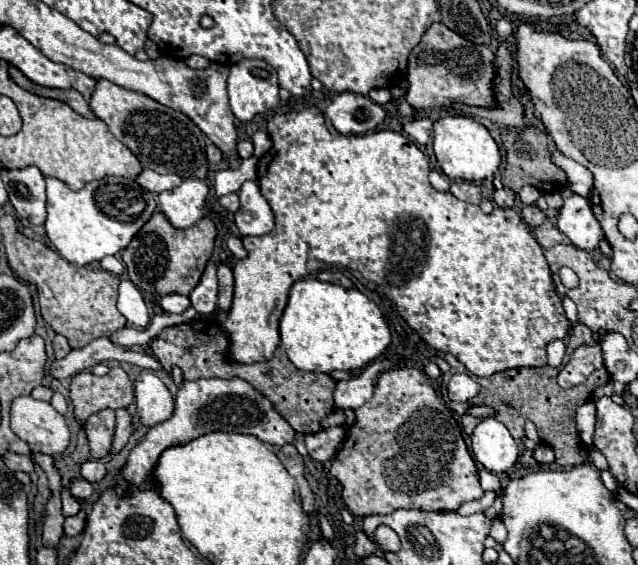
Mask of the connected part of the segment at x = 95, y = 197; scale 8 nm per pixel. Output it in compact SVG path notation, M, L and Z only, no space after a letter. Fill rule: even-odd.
M46 177L46 193L48 219L44 227L48 239L58 249L58 253L74 265L92 265L108 255L118 255L128 247L132 237L142 229L156 209L152 193L128 177L90 181L80 191L70 191L60 179Z

